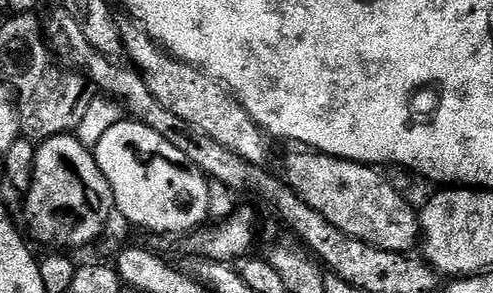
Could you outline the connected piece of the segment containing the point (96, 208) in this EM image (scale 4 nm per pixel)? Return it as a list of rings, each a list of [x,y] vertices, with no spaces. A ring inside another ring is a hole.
[[[58,134],[53,136],[49,140],[38,143],[35,152],[35,167],[33,168],[33,180],[31,181],[31,186],[25,192],[25,197],[27,198],[23,202],[23,214],[27,217],[27,226],[31,229],[31,234],[40,242],[43,246],[51,246],[47,248],[54,248],[59,252],[75,252],[71,250],[79,250],[82,246],[87,246],[90,242],[95,242],[103,234],[103,229],[107,226],[107,221],[110,220],[111,214],[113,218],[113,207],[115,205],[115,197],[111,194],[111,185],[109,180],[105,180],[105,176],[101,172],[101,168],[97,164],[95,155],[93,153],[92,147],[81,144],[81,140],[74,134]]]

